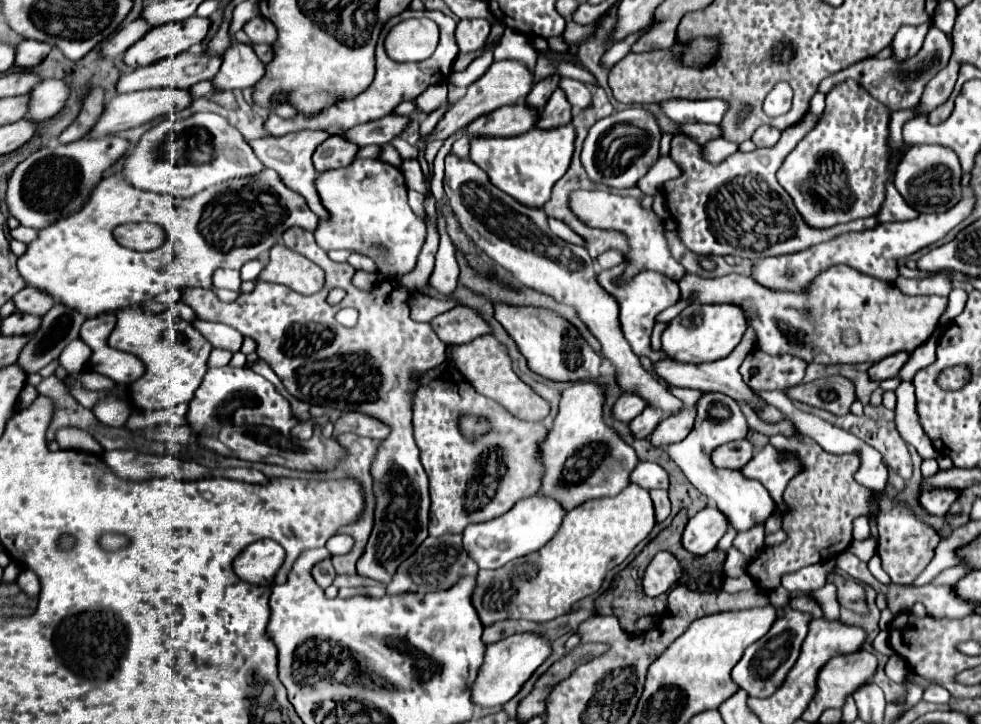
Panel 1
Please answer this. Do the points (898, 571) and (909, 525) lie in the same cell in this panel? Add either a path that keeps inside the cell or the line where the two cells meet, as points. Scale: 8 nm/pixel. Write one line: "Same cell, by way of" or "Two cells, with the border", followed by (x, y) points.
Same cell, by way of (898, 544)

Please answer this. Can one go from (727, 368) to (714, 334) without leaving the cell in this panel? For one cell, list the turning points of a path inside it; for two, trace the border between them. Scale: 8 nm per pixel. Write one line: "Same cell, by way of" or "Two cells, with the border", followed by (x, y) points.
Two cells, with the border (667, 358), (677, 362), (693, 364), (722, 360), (729, 356), (742, 342), (749, 326)

